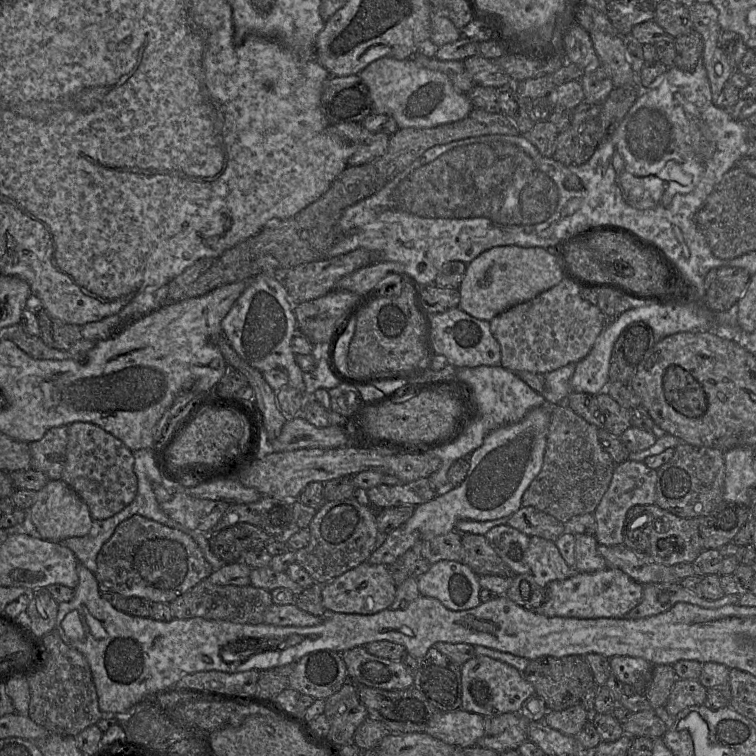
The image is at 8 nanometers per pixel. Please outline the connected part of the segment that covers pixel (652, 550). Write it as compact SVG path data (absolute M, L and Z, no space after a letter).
M656 504L636 505L627 511L624 538L628 535L630 521L634 521L630 526L630 532L636 532L638 542L648 541L649 557L656 563L666 566L675 566L682 562L692 563L704 549L697 518L679 517Z

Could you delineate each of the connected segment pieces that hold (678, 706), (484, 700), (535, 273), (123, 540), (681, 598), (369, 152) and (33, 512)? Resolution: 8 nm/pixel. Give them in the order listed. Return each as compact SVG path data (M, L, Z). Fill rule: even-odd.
M677 678L664 704L664 711L673 718L690 706L706 704L706 695L707 688L698 680Z
M475 655L460 666L460 672L461 709L484 717L518 713L523 702L535 693L534 687L516 668L487 656Z
M515 245L493 247L467 264L459 285L461 310L470 316L491 321L498 314L529 301L563 280L550 249Z
M133 515L117 526L98 552L96 563L94 575L101 593L116 593L125 598L139 597L167 604L214 572L189 534L141 515Z
M649 583L643 585L641 601L627 614L628 619L639 619L657 615L669 610L677 602L695 604L707 609L737 604L740 594L724 595L717 600L697 596L682 587L680 583Z
M340 123L330 125L330 132L346 139L352 148L348 166L360 166L383 156L390 136L383 133L371 133L361 123Z
M62 479L50 480L36 494L36 500L28 511L29 523L34 526L39 538L61 542L68 538L87 535L93 525L88 506L78 493Z

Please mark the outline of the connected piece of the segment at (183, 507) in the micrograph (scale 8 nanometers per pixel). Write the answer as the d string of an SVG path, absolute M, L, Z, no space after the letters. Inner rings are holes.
M175 493L171 500L160 503L160 508L170 518L184 527L208 534L228 511L230 503L225 500L197 499L184 493Z

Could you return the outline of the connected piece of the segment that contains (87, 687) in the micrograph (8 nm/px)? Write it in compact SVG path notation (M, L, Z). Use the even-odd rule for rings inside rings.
M55 628L40 639L43 665L28 676L31 699L27 716L50 734L76 736L103 717L90 665L82 653L61 640Z

